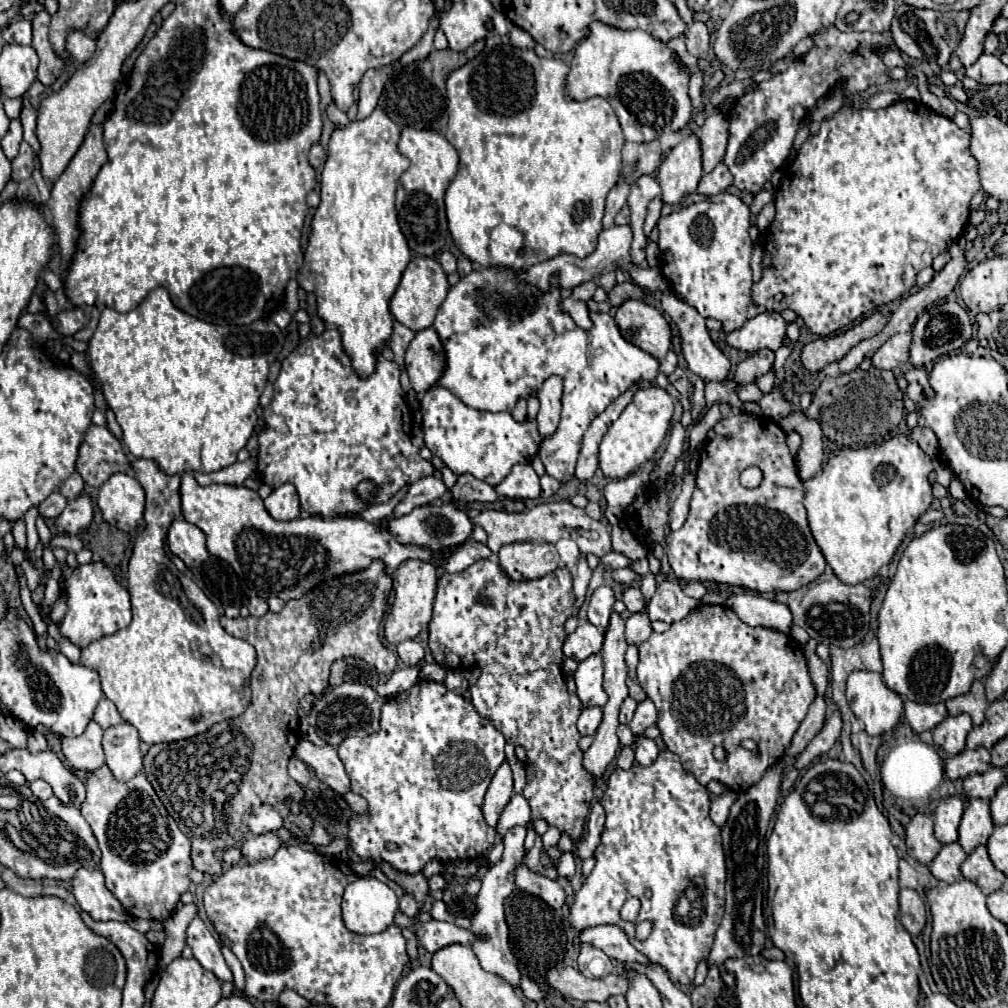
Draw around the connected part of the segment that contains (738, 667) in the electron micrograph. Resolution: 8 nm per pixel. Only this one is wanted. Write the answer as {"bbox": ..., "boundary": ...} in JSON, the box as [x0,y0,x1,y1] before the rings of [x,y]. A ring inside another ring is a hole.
{"bbox":[637,604,817,794],"boundary":[[[709,604],[695,608],[687,618],[671,624],[667,632],[653,632],[651,638],[639,646],[637,680],[659,710],[657,726],[667,748],[681,758],[687,772],[695,774],[703,786],[709,780],[719,780],[735,794],[747,792],[747,788],[757,784],[759,776],[783,756],[805,718],[809,704],[817,696],[803,656],[803,646],[795,638],[771,628],[751,628],[741,622],[731,608]],[[747,738],[757,742],[759,758],[741,746]],[[715,746],[725,748],[727,758],[723,762],[715,760]]]}

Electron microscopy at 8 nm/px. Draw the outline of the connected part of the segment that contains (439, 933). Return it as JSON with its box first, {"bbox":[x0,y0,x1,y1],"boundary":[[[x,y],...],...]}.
{"bbox":[415,920,475,952],"boundary":[[[431,920],[425,924],[419,924],[415,928],[415,936],[419,940],[419,944],[427,950],[427,952],[437,952],[439,948],[443,948],[443,944],[471,944],[471,940],[475,936],[471,936],[469,930],[459,928],[451,922],[439,922],[439,920]]]}

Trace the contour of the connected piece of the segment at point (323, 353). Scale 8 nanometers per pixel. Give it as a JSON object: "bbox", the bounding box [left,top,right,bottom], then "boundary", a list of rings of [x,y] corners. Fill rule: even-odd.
{"bbox":[257,328,435,516],"boundary":[[[331,328],[321,336],[303,340],[281,362],[281,372],[273,386],[273,400],[267,410],[263,410],[265,430],[259,434],[257,468],[271,488],[291,482],[297,488],[301,508],[313,516],[347,516],[369,506],[359,504],[359,500],[351,496],[351,488],[367,476],[379,484],[379,500],[371,502],[385,502],[401,486],[413,484],[435,472],[433,464],[419,456],[419,448],[411,444],[411,436],[405,432],[411,430],[411,408],[403,398],[397,362],[385,360],[379,352],[375,352],[375,358],[375,372],[367,378],[359,378],[351,366],[351,358],[343,350],[339,330]]]}

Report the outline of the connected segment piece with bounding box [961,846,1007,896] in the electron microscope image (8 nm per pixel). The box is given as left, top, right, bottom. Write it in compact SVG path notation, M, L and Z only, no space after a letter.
M985 846L975 848L975 852L967 856L967 860L961 864L961 872L963 872L963 876L967 880L975 882L985 896L989 896L995 890L999 890L1003 886L1005 878L1007 878L1003 872L999 872L993 866L993 862L991 862Z

